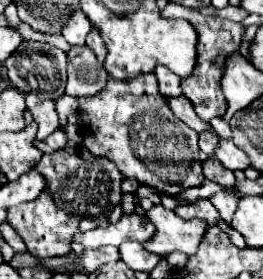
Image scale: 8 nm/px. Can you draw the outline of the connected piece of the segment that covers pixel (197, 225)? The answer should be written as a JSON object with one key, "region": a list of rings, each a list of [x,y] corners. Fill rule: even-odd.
{"region":[[[154,205],[150,211],[146,211],[146,217],[154,223],[156,231],[150,239],[142,243],[142,247],[162,257],[174,251],[182,251],[188,257],[194,255],[202,235],[206,233],[204,223],[200,223],[200,219],[186,221],[174,211],[164,209],[162,205]]]}

